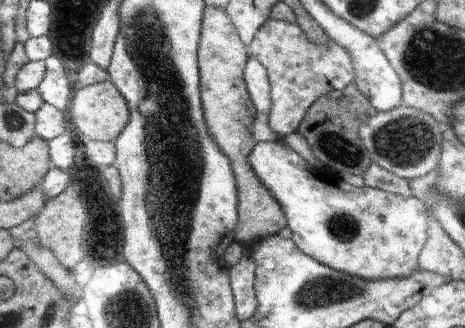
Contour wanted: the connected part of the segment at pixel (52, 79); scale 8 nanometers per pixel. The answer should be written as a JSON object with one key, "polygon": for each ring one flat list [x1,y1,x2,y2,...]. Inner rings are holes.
{"polygon":[[53,53,44,61,46,71,37,90,43,103,49,103,67,114,73,90,62,62]]}

